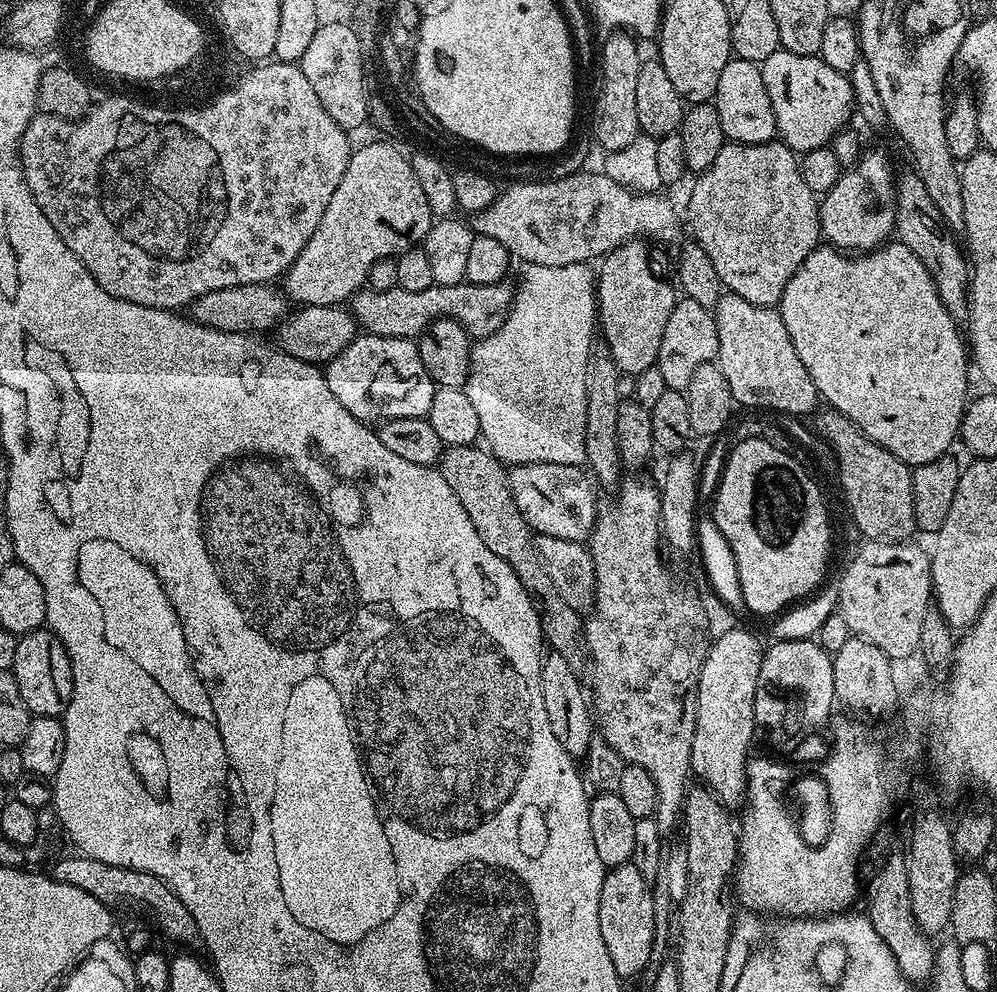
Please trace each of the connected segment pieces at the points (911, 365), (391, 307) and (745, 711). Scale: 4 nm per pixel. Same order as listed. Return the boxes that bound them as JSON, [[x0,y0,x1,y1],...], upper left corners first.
[[778,242,970,466],[350,282,514,340],[692,628,764,806]]

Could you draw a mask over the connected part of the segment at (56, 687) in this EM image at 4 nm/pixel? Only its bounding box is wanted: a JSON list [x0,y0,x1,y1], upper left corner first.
[12,627,72,717]

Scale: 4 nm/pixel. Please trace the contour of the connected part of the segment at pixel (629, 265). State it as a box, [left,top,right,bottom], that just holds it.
[596,238,678,378]

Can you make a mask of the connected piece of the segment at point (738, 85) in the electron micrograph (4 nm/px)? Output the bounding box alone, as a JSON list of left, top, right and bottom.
[714,58,777,144]

